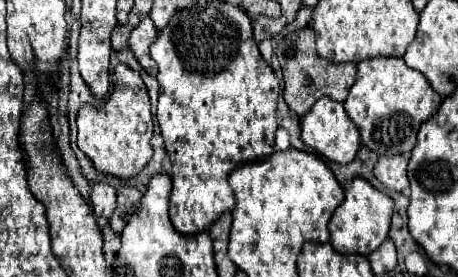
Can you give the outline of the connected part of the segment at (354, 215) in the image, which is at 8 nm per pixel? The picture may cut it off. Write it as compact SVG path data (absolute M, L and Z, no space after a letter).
M355 178L351 186L345 190L345 200L331 216L331 222L329 222L331 246L341 254L355 252L355 254L367 256L377 246L381 246L381 242L387 238L391 214L393 214L393 200L387 194L373 188L365 178Z

